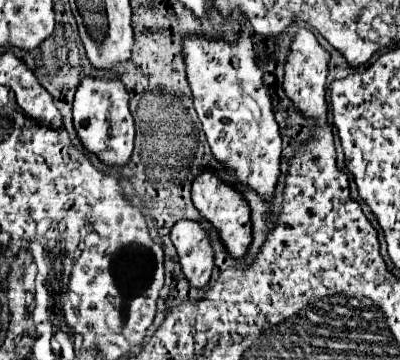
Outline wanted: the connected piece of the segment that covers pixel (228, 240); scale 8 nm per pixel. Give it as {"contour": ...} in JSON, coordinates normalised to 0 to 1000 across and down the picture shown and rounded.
{"contour":[[[513,469],[493,497],[483,503],[483,569],[503,586],[503,597],[553,647],[553,664],[568,686],[568,697],[588,714],[603,714],[623,675],[628,675],[628,608],[623,608],[623,569],[603,547],[603,536],[588,531],[588,519],[568,514],[558,497],[548,497],[528,469]]]}

